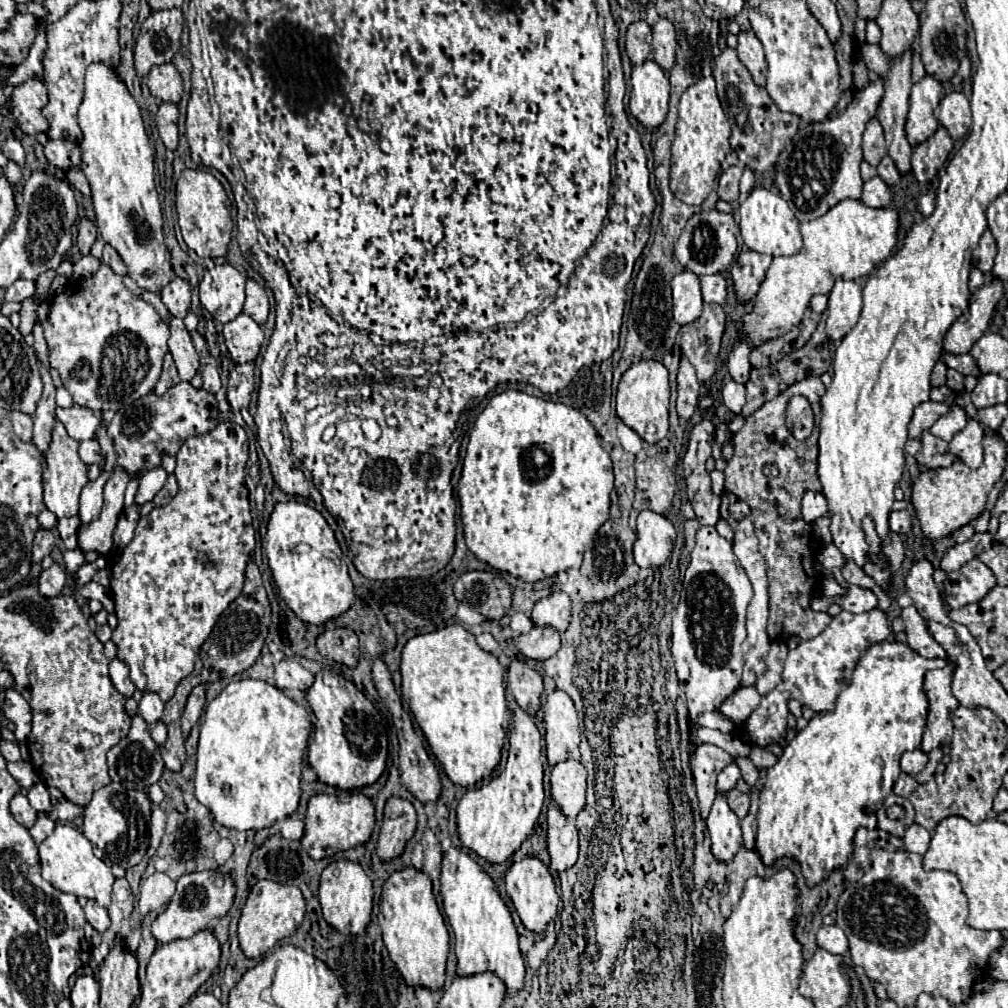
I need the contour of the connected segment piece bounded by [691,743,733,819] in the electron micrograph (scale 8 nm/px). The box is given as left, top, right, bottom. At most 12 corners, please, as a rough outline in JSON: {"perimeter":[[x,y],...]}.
{"perimeter":[[715,745],[695,747],[691,769],[707,817],[717,773],[733,757]]}

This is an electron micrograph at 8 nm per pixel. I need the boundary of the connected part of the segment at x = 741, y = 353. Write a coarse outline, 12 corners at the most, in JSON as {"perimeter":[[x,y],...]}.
{"perimeter":[[739,341],[729,355],[733,381],[745,383],[753,345]]}

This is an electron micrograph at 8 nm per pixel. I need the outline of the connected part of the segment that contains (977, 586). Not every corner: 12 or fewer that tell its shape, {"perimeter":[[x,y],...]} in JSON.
{"perimeter":[[975,557],[947,573],[945,603],[979,603],[995,585],[993,571]]}

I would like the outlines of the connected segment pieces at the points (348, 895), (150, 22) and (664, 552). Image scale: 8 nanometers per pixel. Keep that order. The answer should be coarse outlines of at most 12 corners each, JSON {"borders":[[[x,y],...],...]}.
{"borders":[[[357,861],[321,873],[325,921],[343,935],[371,921],[373,887]],[[181,9],[153,11],[135,41],[145,77],[181,45]],[[649,509],[637,517],[639,567],[663,565],[677,531]]]}

